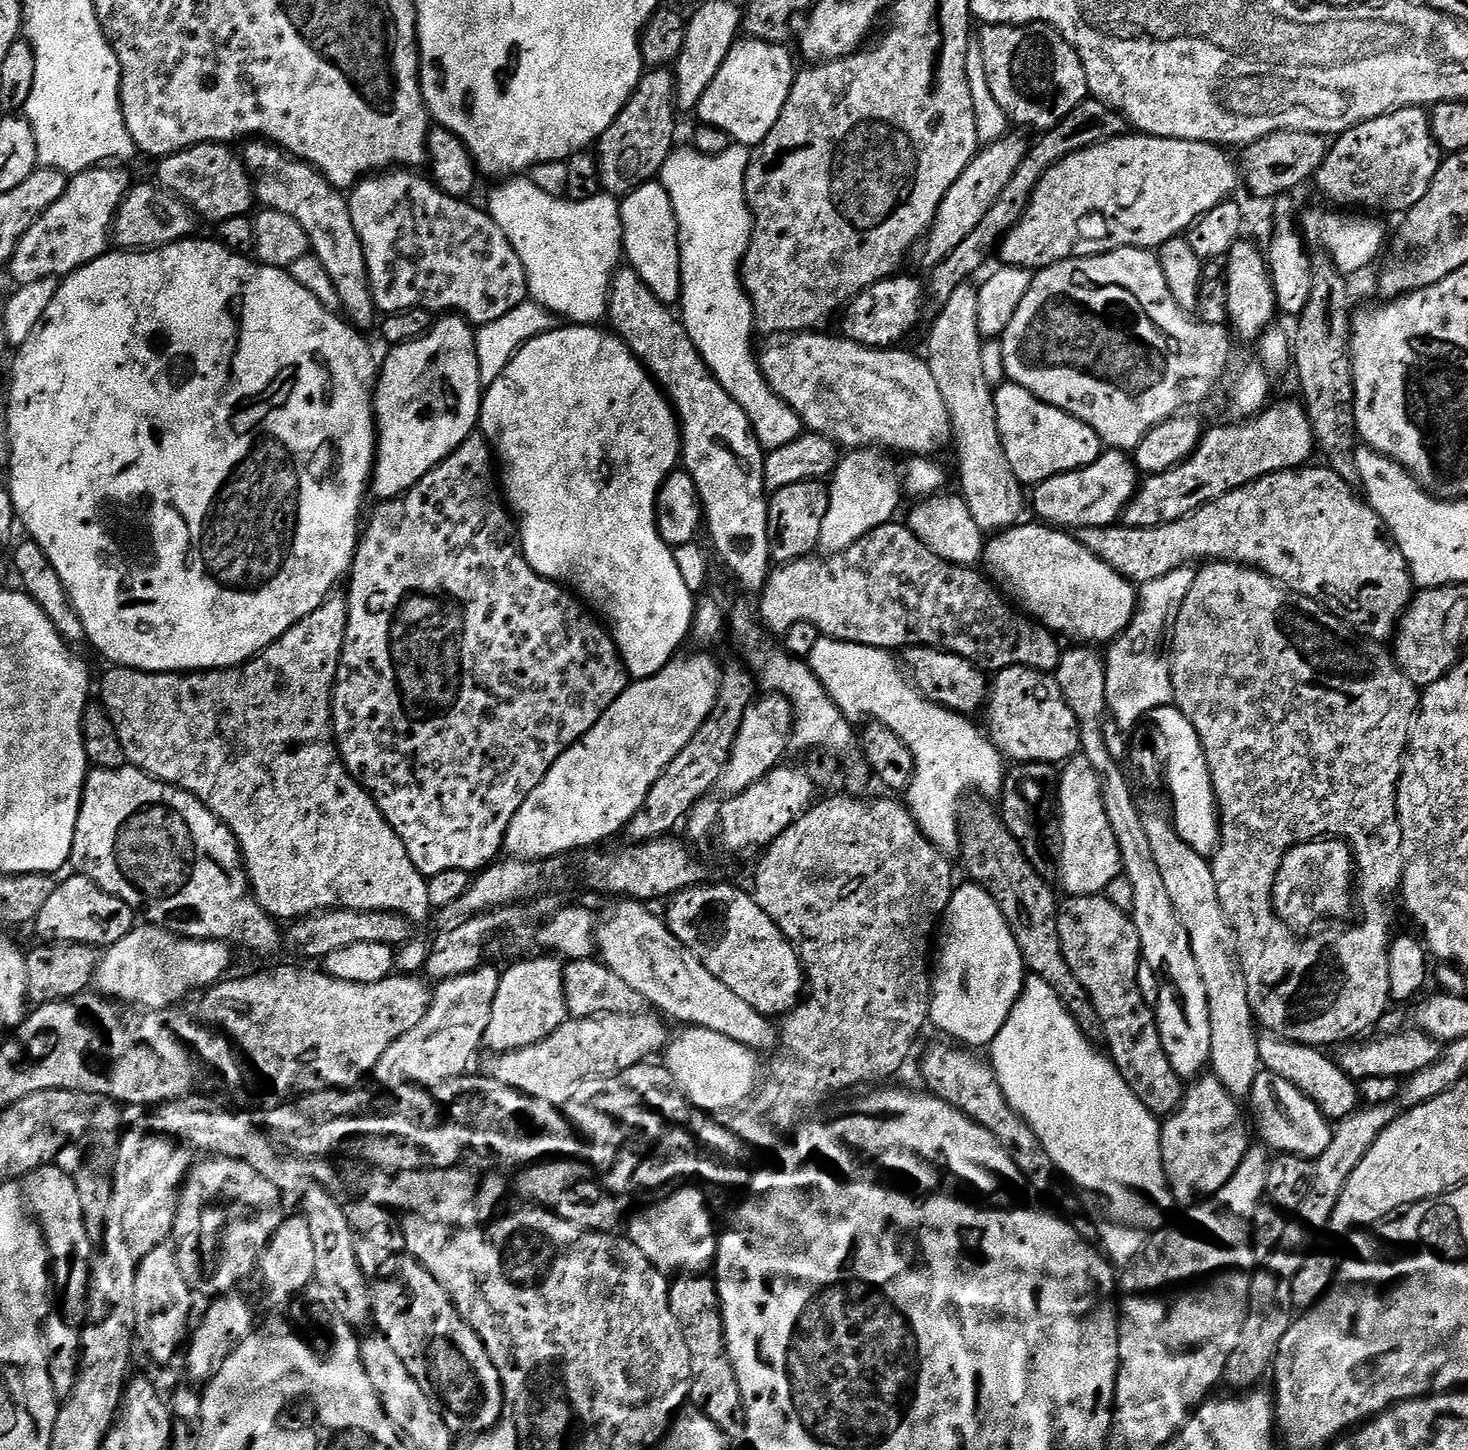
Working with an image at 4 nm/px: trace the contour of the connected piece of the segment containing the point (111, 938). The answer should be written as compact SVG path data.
M72 874L69 880L60 880L57 883L53 894L46 901L46 906L42 908L41 913L38 914L34 921L34 929L36 928L37 934L41 936L39 939L44 942L90 944L97 949L103 950L108 945L126 938L126 934L132 931L137 920L137 913L132 911L132 907L129 904L122 902L122 898L118 898L114 894L102 890L89 876Z

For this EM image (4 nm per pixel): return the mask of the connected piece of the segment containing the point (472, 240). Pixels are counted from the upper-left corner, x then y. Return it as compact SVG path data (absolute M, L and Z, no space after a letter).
M385 170L379 174L365 176L355 188L351 189L350 195L347 197L350 218L354 218L354 230L358 230L358 238L362 242L362 250L366 254L368 281L372 287L372 297L377 309L381 313L387 314L411 308L425 308L433 314L462 316L473 326L498 322L498 318L502 318L502 314L514 310L514 306L529 299L526 270L523 268L521 258L518 258L518 254L499 228L498 223L488 215L483 207L475 208L468 200L459 200L448 196L442 189L436 187L427 175L419 176L420 174L416 170Z

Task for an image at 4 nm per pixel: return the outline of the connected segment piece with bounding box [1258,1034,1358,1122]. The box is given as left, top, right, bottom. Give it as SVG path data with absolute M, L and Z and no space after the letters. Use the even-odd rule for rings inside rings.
M1264 1034L1258 1042L1258 1054L1263 1071L1273 1072L1288 1079L1302 1094L1308 1096L1317 1104L1318 1110L1332 1122L1345 1120L1351 1112L1358 1108L1358 1084L1352 1077L1347 1076L1335 1059L1328 1060L1319 1048L1312 1048L1308 1044L1295 1044L1289 1040L1282 1040L1279 1036Z

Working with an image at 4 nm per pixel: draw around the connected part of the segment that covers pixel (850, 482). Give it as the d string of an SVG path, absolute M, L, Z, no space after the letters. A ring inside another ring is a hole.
M873 446L853 449L839 459L828 484L827 510L817 540L823 553L832 555L848 549L870 530L893 521L902 497L902 482L897 473L890 471L885 456L879 447Z

